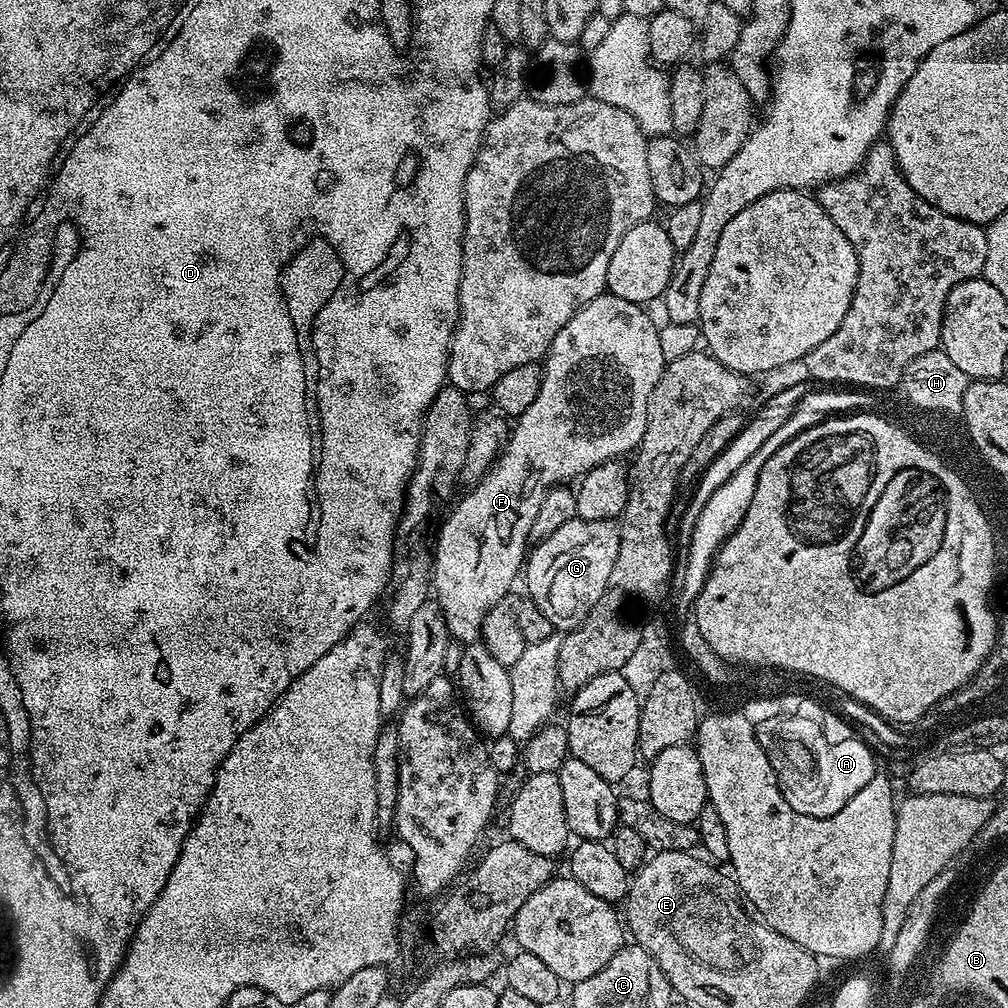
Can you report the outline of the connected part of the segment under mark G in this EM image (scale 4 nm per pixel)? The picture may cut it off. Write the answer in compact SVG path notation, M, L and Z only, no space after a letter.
M579 518L558 526L545 540L539 541L527 553L526 563L522 569L522 580L528 583L527 599L533 600L550 618L553 629L561 633L577 628L590 614L590 610L602 598L606 586L610 582L610 573L614 570L614 562L618 559L620 545L620 525L616 520L581 520Z

